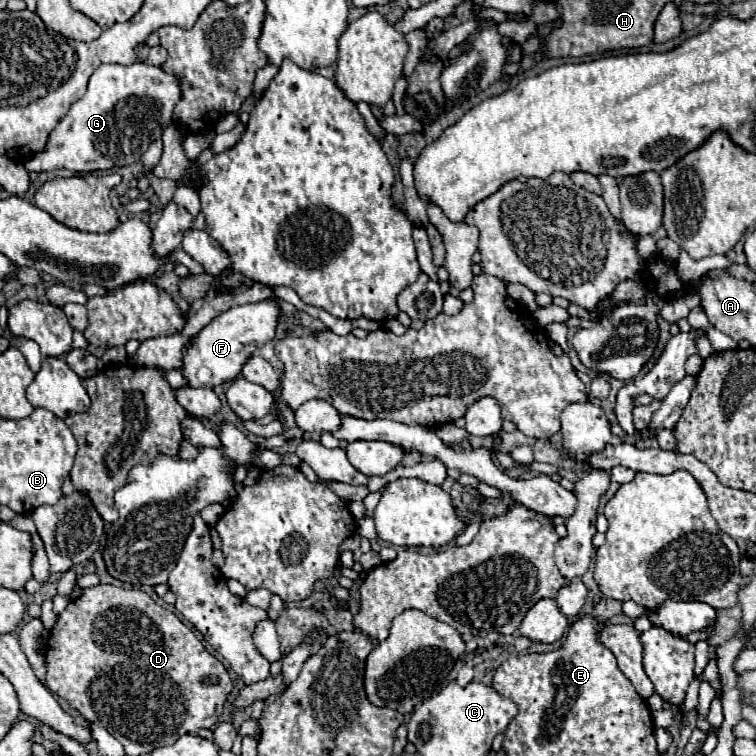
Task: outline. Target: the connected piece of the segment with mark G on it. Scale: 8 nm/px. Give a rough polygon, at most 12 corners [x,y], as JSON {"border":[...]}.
{"border":[[101,65],[25,161],[29,173],[125,167],[173,123],[161,67]]}

